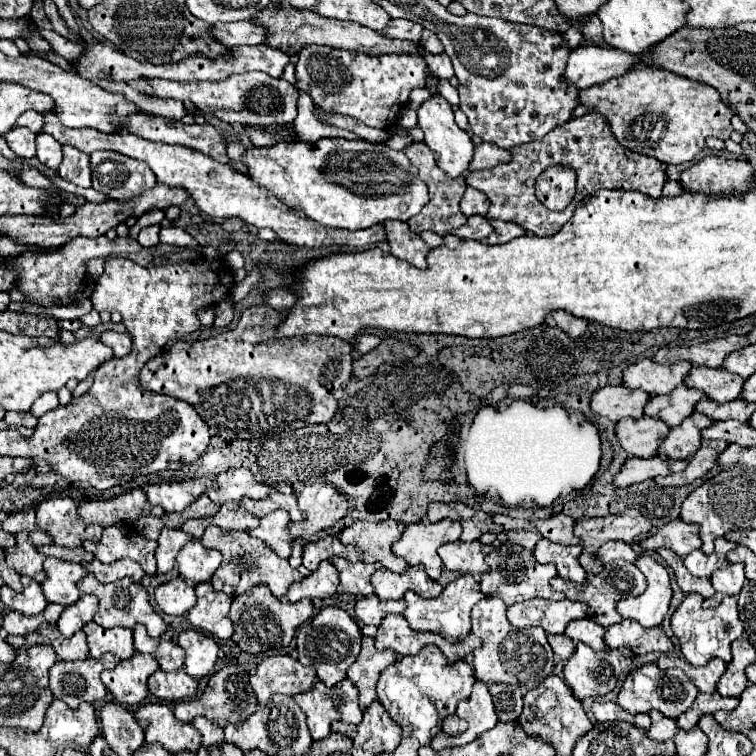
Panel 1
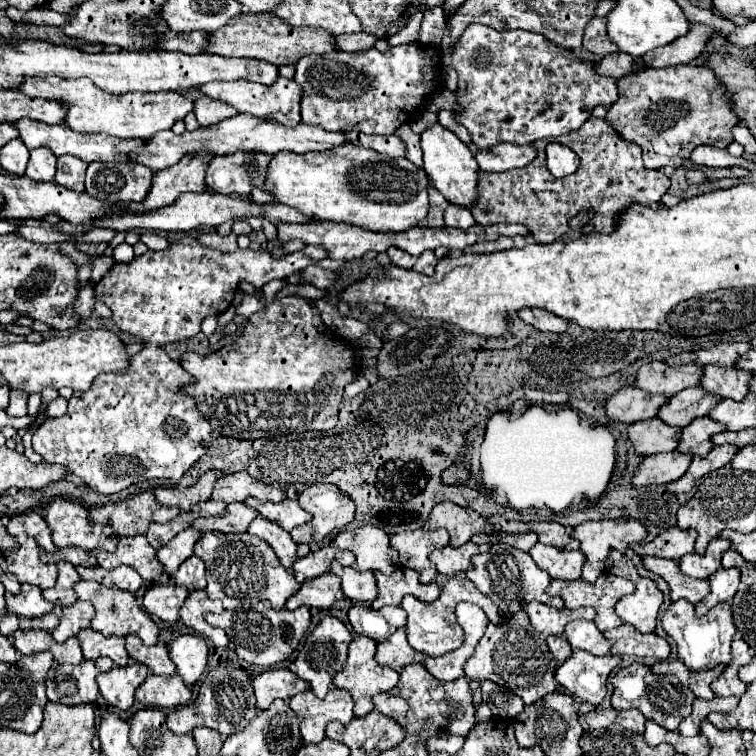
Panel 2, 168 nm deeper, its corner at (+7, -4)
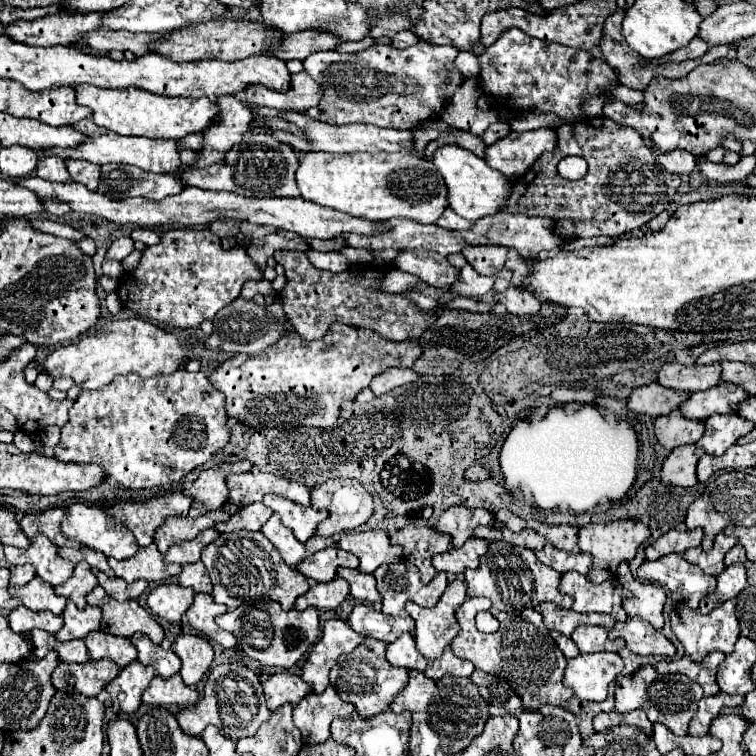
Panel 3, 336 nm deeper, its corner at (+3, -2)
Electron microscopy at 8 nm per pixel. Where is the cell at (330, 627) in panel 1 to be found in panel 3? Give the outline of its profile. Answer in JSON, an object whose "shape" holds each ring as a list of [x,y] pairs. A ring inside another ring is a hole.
{"shape":[[[341,619],[325,621],[321,639],[313,645],[303,665],[301,679],[311,683],[315,693],[323,693],[329,685],[329,669],[335,665],[339,655],[351,653],[361,641],[363,635],[355,633],[345,621]]]}

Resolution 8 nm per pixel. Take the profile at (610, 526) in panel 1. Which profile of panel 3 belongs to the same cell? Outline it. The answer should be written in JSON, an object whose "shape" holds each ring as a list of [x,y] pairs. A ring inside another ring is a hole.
{"shape":[[[613,521],[613,523],[605,523],[605,525],[585,525],[579,529],[579,547],[581,551],[585,553],[591,553],[593,555],[593,565],[591,565],[591,571],[587,573],[587,577],[593,581],[593,583],[603,583],[611,577],[615,577],[615,569],[619,567],[619,563],[629,563],[639,545],[645,543],[649,539],[649,527],[639,523],[639,521]]]}

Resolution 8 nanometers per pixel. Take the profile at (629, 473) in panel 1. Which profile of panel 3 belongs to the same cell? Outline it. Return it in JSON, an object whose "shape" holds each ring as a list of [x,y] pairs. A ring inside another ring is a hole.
{"shape":[[[681,445],[671,451],[667,461],[663,463],[661,469],[661,481],[667,485],[679,485],[679,487],[695,487],[697,477],[695,477],[695,467],[699,457],[705,451],[695,447],[695,445]]]}

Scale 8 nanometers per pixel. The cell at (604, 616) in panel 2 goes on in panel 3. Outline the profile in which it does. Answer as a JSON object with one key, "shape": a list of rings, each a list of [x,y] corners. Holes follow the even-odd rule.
{"shape":[[[569,571],[561,579],[561,591],[575,599],[573,609],[577,613],[609,613],[617,621],[627,619],[627,613],[621,607],[625,589],[617,579],[607,579],[605,583],[597,585],[585,575]]]}

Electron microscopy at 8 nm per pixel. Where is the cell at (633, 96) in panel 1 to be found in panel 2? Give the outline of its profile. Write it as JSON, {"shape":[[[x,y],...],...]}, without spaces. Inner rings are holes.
{"shape":[[[675,65],[667,69],[643,69],[639,75],[619,79],[619,99],[605,115],[607,123],[643,149],[643,163],[649,169],[685,165],[697,145],[715,145],[725,149],[731,141],[731,129],[739,123],[731,113],[725,87],[715,75],[697,65]]]}

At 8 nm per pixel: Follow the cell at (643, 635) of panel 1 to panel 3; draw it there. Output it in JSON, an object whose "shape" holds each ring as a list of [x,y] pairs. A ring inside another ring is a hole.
{"shape":[[[629,617],[627,621],[617,621],[609,631],[611,637],[623,637],[627,647],[637,655],[659,655],[671,659],[675,655],[675,645],[657,629],[653,629],[647,621]]]}

